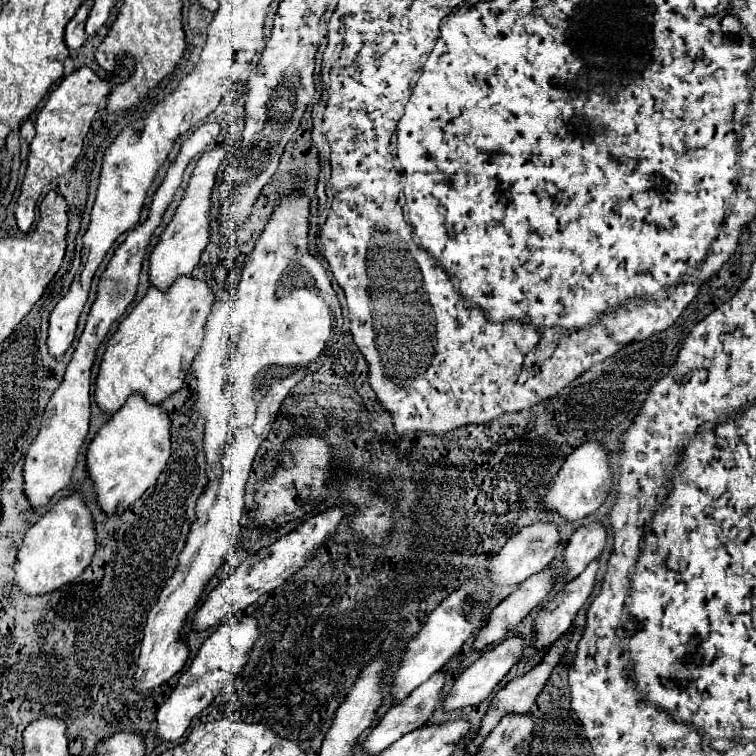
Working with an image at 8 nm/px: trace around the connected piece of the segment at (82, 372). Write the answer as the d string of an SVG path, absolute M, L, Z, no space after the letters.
M217 121L213 123L203 123L201 127L197 127L191 137L183 143L181 153L177 155L175 163L169 167L165 181L161 183L161 187L157 189L157 193L153 195L153 205L149 209L149 217L145 223L141 223L137 229L129 231L125 241L117 247L115 255L111 257L107 269L101 275L99 287L97 287L97 299L91 307L91 313L87 317L85 323L85 331L79 339L79 345L69 361L65 379L61 383L61 387L51 395L47 411L45 411L45 419L41 423L39 435L35 437L35 441L31 443L29 451L27 451L27 459L25 459L25 469L23 469L23 479L25 479L25 495L31 501L31 505L43 507L47 505L47 501L61 489L65 489L71 481L71 473L77 465L77 457L81 451L83 441L89 435L89 419L91 419L91 369L95 363L95 355L99 345L103 343L103 339L107 337L111 325L115 321L119 321L123 317L123 313L127 311L129 303L135 299L137 293L137 285L139 285L139 275L141 275L141 267L143 267L143 257L145 251L149 247L149 241L155 233L155 229L161 225L163 213L167 211L167 207L171 205L171 201L177 197L177 191L181 187L183 181L183 173L189 165L189 161L203 153L211 143L217 141L221 133L221 125Z

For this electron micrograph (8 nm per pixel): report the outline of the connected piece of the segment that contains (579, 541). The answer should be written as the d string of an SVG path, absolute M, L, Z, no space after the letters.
M593 521L589 525L579 527L571 535L571 539L565 547L567 569L565 569L563 577L565 579L577 577L589 565L589 561L593 561L595 557L601 555L605 543L607 543L607 529L603 527L603 523Z

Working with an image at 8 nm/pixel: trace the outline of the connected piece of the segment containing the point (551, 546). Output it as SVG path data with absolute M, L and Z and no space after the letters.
M535 521L523 529L519 529L507 543L505 547L489 559L489 579L495 585L519 585L527 577L543 571L557 555L559 547L559 527L553 521Z

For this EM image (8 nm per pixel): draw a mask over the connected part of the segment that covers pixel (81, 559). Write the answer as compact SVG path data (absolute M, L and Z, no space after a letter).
M73 493L59 499L25 535L23 547L17 553L15 583L29 595L51 593L65 583L71 583L91 563L97 549L97 533L93 511L85 503L83 493Z

